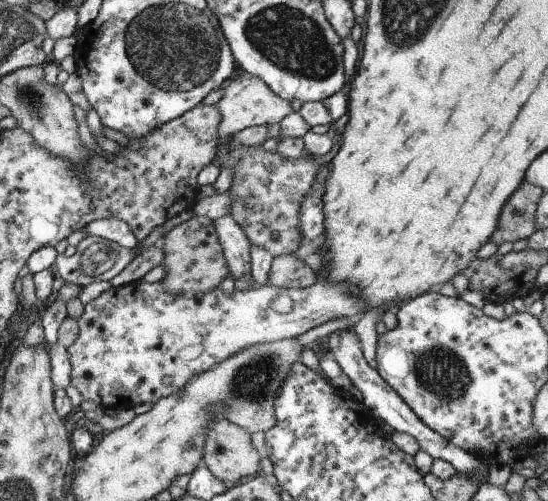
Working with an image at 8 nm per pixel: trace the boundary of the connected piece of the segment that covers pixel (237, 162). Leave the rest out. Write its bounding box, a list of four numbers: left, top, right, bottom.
[215,138,331,258]

